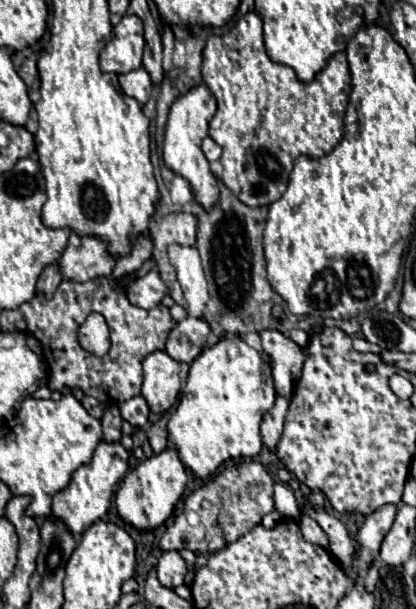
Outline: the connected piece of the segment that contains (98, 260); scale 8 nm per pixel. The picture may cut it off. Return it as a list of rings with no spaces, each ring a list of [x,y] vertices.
[[[72,232],[58,264],[64,280],[84,282],[98,276],[110,276],[116,266],[116,256],[108,250],[104,240]]]

